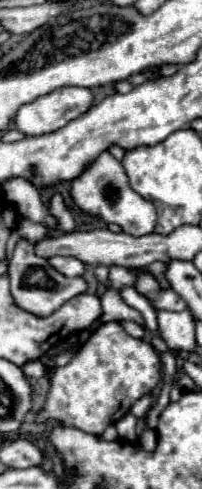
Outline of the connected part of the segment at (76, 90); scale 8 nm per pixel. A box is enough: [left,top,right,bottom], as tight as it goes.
[16,87,94,135]

